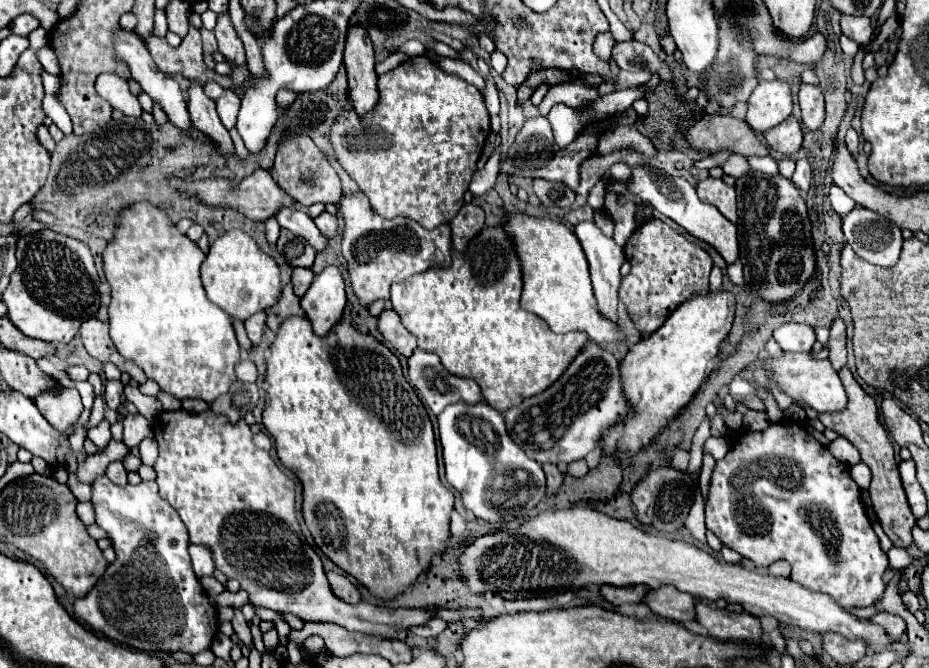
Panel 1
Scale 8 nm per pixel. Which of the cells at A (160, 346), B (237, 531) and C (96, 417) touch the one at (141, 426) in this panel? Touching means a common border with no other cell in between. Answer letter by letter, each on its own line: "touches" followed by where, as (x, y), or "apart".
A: apart
B: touches (151, 428)
C: apart

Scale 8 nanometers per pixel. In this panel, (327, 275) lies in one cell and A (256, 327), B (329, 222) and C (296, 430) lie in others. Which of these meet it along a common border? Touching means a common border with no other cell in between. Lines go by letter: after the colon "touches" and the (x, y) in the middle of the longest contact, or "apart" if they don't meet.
A: apart
B: apart
C: touches (313, 328)

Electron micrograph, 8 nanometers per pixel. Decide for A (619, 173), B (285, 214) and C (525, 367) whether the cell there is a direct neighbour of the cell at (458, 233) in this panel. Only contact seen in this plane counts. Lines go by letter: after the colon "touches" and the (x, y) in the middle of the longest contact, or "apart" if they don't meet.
A: apart
B: apart
C: touches (468, 241)

